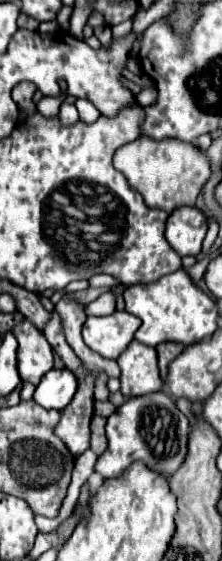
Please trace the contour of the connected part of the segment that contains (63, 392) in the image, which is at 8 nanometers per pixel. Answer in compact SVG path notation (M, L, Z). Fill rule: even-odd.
M62 368L62 370L50 370L42 376L40 384L36 386L36 392L34 392L34 400L44 406L44 408L54 408L54 410L64 410L74 392L78 388L78 380L76 376L68 370L68 368Z

